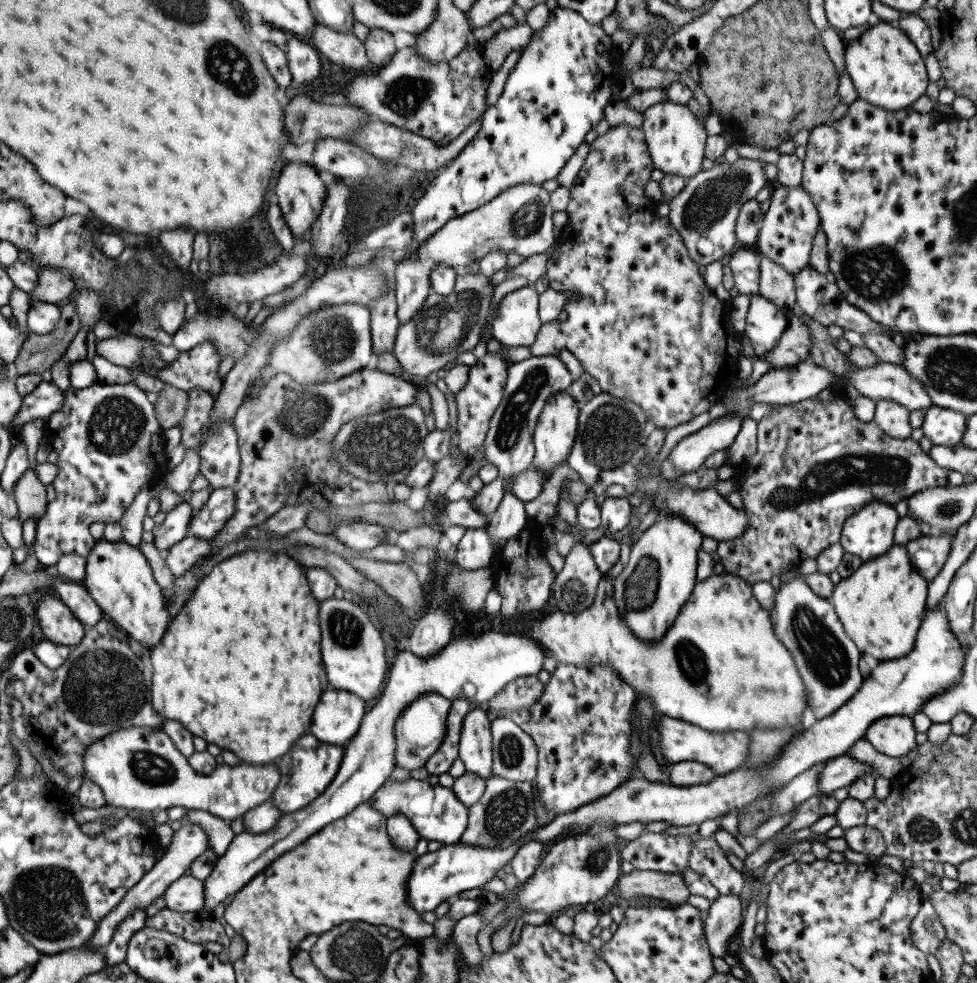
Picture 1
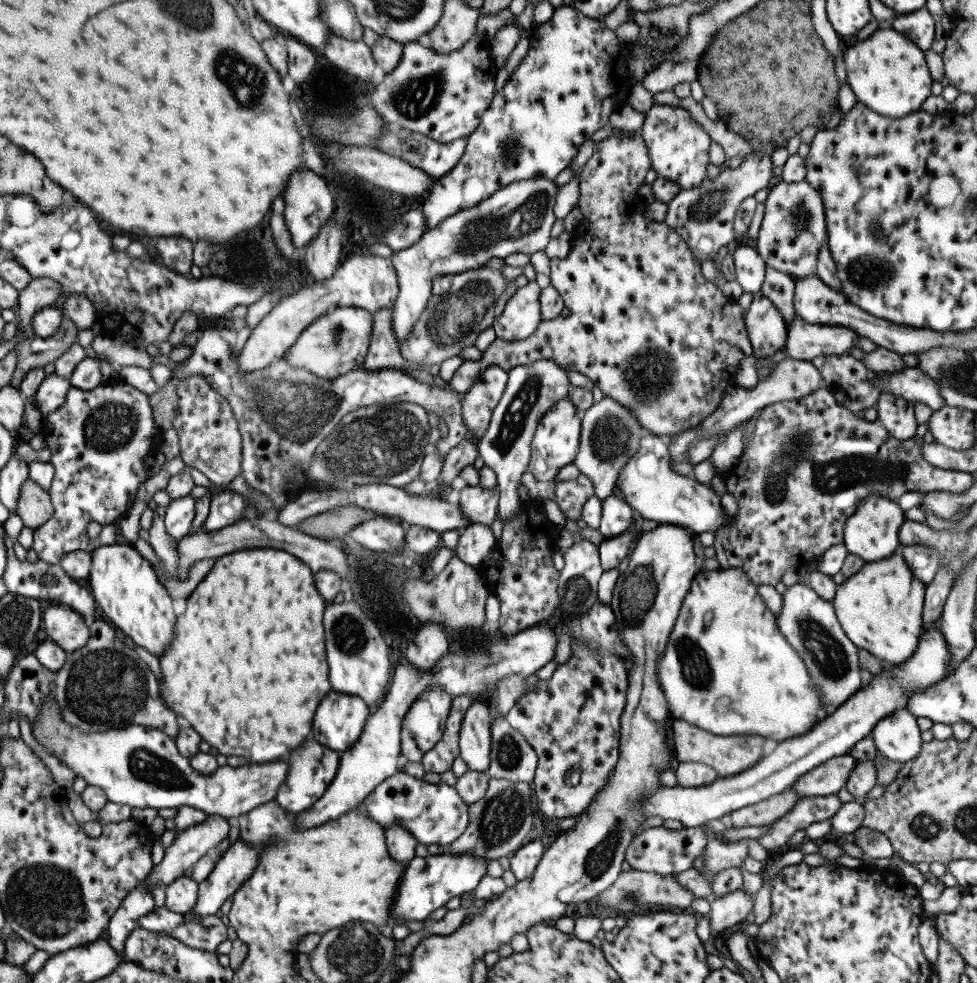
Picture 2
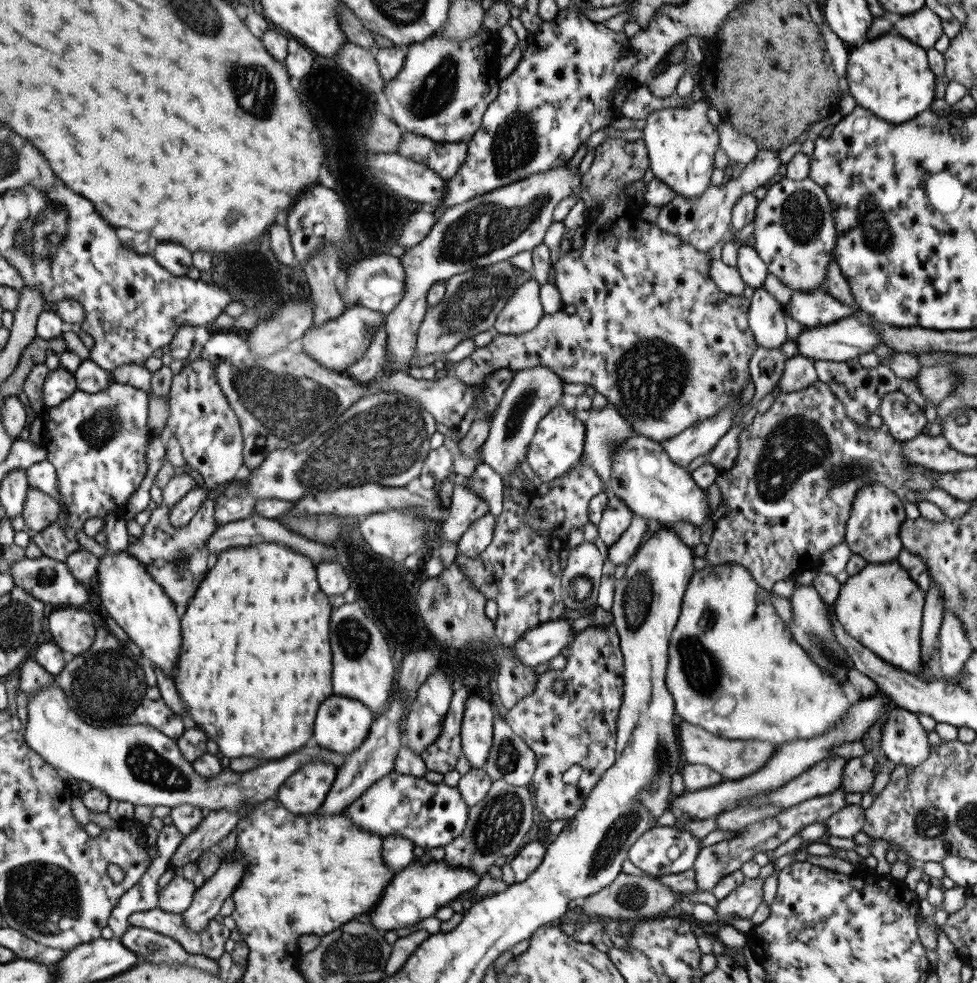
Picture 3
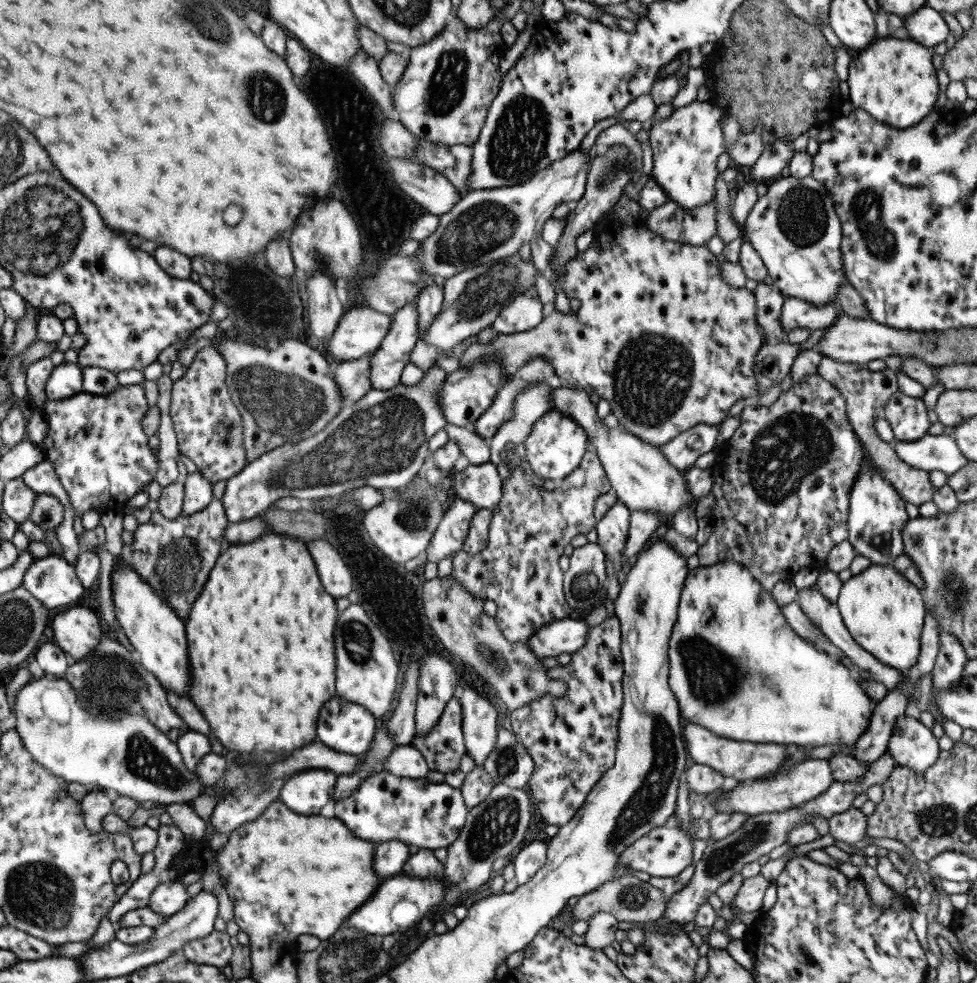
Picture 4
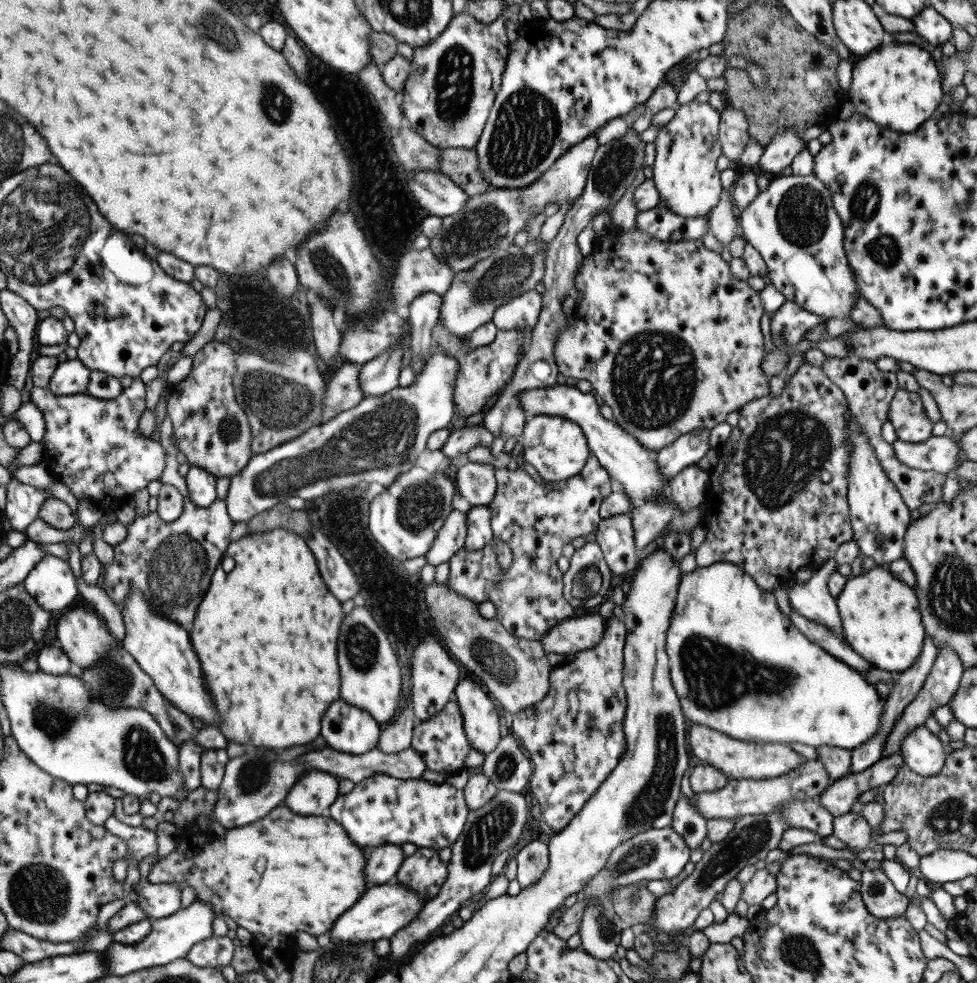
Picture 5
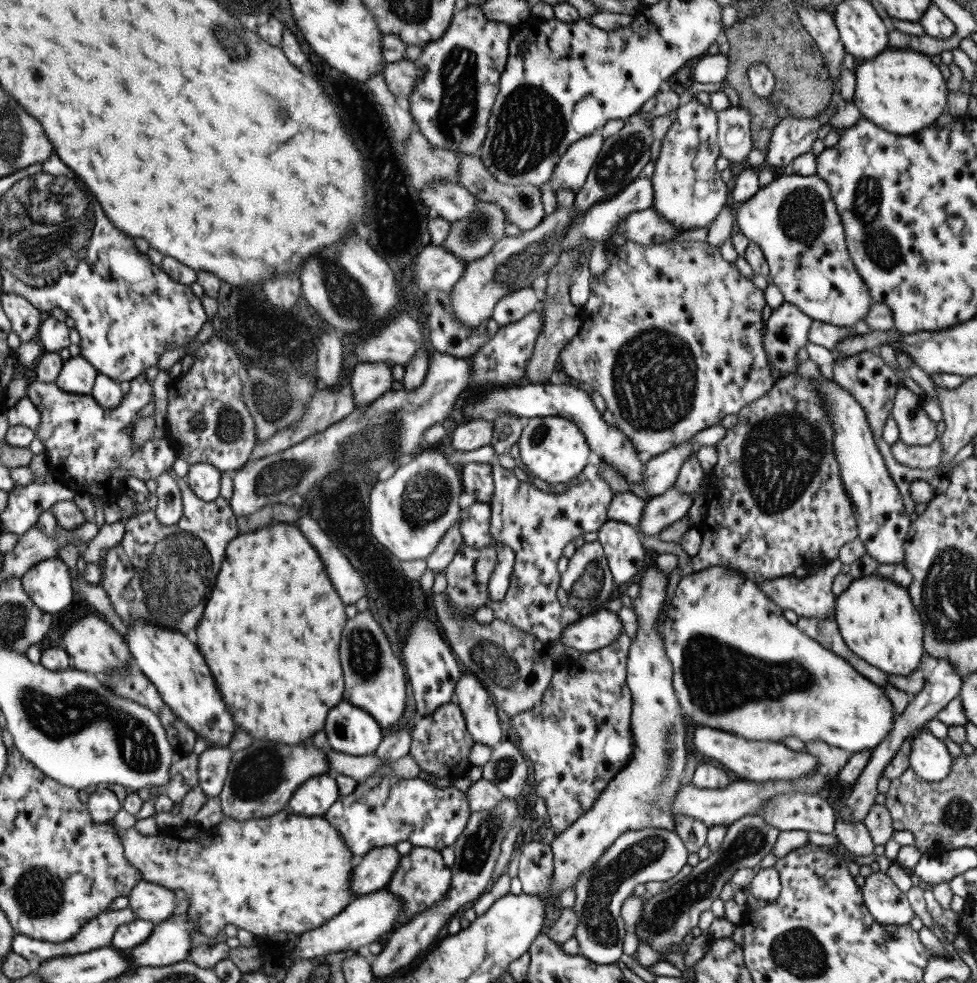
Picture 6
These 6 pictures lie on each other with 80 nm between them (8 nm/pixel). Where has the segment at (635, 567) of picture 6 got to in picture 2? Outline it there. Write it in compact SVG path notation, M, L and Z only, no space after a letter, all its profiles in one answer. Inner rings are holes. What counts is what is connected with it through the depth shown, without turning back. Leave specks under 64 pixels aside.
M611 494L601 501L600 524L597 530L603 540L615 538L633 525L631 507L621 496Z

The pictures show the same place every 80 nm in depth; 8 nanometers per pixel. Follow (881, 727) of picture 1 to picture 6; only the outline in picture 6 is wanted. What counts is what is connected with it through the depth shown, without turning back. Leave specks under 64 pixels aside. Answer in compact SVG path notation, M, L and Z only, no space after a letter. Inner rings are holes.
M927 731L912 736L908 767L919 778L931 782L941 780L949 772L951 761L943 740Z

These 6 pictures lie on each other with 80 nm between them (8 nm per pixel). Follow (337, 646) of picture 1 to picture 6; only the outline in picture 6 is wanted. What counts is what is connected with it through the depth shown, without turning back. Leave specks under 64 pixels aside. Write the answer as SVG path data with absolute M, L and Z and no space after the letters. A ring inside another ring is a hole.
M369 611L356 612L352 618L347 619L347 624L341 632L339 660L341 660L344 680L342 700L370 714L371 718L374 718L375 722L383 729L383 732L388 731L389 726L395 726L403 714L403 708L405 708L403 666L390 648L383 629L375 622L374 616L371 616Z

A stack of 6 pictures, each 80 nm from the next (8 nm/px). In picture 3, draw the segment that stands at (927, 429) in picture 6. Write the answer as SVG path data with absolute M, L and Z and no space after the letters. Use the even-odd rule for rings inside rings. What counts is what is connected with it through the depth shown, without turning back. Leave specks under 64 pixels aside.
M900 390L888 392L880 398L877 415L888 433L900 442L915 438L925 426L921 409Z

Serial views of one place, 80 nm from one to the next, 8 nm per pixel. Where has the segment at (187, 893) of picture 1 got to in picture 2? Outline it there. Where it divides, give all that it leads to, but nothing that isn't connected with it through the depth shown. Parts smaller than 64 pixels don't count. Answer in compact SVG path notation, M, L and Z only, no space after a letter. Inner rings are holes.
M185 875L179 876L164 888L164 907L174 913L183 914L194 908L198 884Z

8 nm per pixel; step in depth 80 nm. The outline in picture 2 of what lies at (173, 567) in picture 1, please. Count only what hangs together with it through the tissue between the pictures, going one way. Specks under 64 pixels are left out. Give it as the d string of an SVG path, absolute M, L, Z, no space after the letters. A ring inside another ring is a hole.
M267 515L253 516L247 519L241 518L219 530L207 533L197 532L193 536L179 539L179 544L177 544L179 581L187 578L187 569L189 569L191 563L204 559L217 559L236 550L255 548L281 549L283 552L290 553L291 556L299 559L299 561L303 561L312 574L322 569L329 570L335 573L337 577L341 577L344 583L347 582L349 566L347 566L346 554L342 553L339 547L325 544L325 542L297 532L291 527L285 527L279 524L273 516L269 517Z

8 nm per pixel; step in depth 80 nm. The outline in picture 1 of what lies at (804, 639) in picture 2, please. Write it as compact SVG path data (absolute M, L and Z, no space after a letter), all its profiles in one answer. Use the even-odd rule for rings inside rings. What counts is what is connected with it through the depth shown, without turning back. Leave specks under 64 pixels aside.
M803 578L781 583L768 615L774 637L793 658L804 686L807 706L819 720L845 704L861 686L863 678L857 666L861 654L844 633L833 606L827 599L816 596L807 585Z

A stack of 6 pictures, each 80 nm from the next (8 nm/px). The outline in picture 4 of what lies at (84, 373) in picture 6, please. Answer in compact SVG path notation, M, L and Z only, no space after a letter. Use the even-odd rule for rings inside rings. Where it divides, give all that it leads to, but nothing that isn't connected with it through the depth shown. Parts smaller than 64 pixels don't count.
M64 362L53 367L44 386L47 400L59 400L82 392L82 369Z

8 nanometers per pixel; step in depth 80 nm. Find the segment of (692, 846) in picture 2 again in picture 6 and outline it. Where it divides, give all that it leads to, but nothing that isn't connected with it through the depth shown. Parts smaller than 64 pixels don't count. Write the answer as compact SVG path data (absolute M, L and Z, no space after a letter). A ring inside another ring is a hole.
M652 827L640 828L639 830L627 830L620 834L617 837L617 840L611 844L609 848L600 856L598 862L583 874L579 875L577 882L574 884L574 905L571 909L575 912L575 916L577 917L577 924L575 925L575 930L573 933L573 937L576 938L578 944L578 953L581 956L584 956L587 960L594 962L595 964L611 964L616 963L619 960L619 956L621 956L621 943L623 940L623 936L625 932L628 930L628 927L622 921L622 917L620 914L620 908L622 906L623 900L627 898L632 892L633 888L637 886L637 884L645 884L649 881L666 881L669 879L676 879L676 874L686 865L688 850L685 848L682 840L679 838L678 834L675 834L674 830L665 830L665 828L657 828L653 829Z

